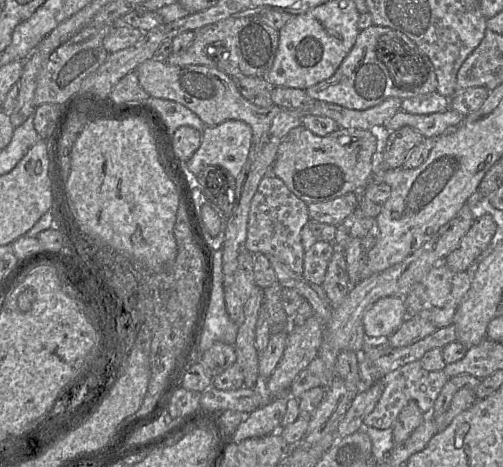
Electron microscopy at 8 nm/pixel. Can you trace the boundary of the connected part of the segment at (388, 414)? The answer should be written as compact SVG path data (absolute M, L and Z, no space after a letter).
M420 360L407 363L389 372L381 381L384 386L382 395L372 412L364 418L363 427L392 428L401 410L411 401L415 401L421 411L428 416L447 380L444 370L428 371L422 367Z

